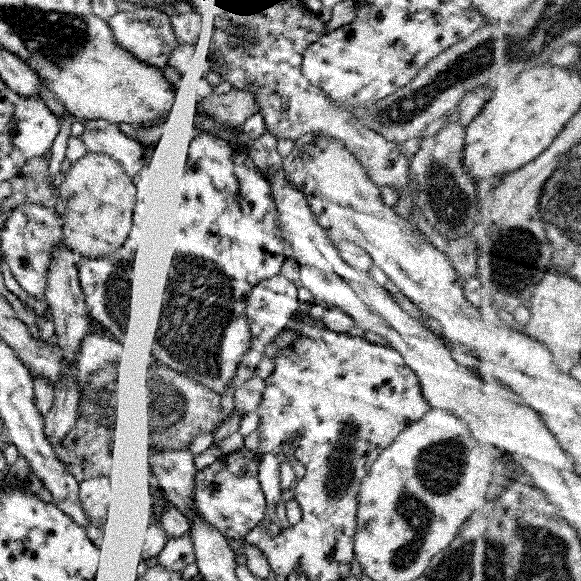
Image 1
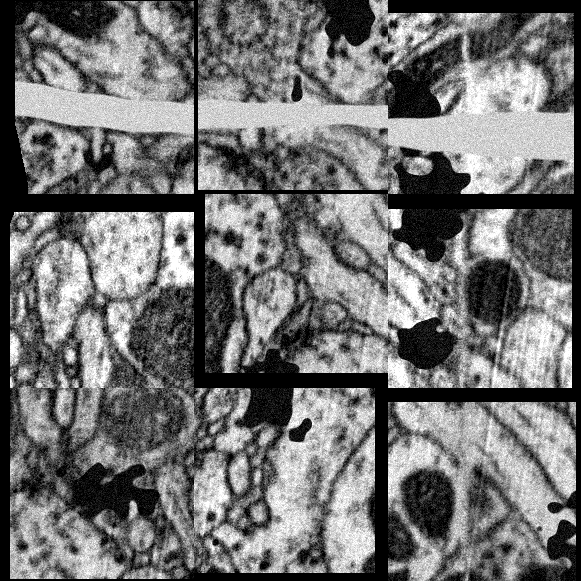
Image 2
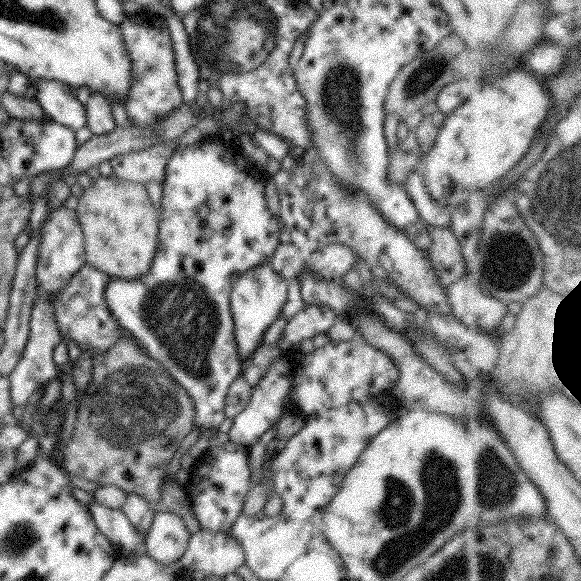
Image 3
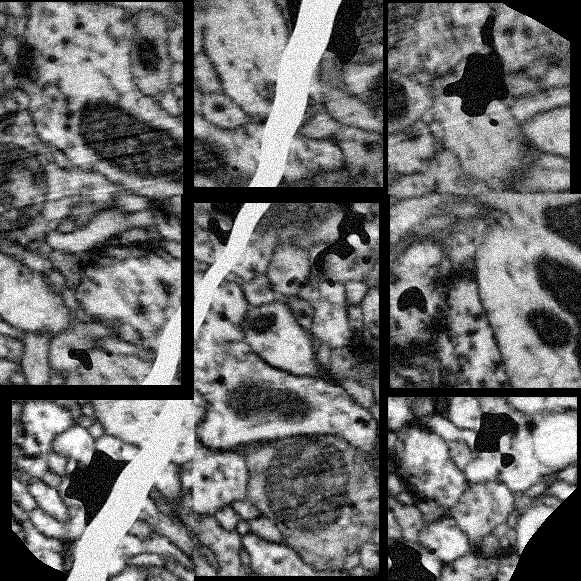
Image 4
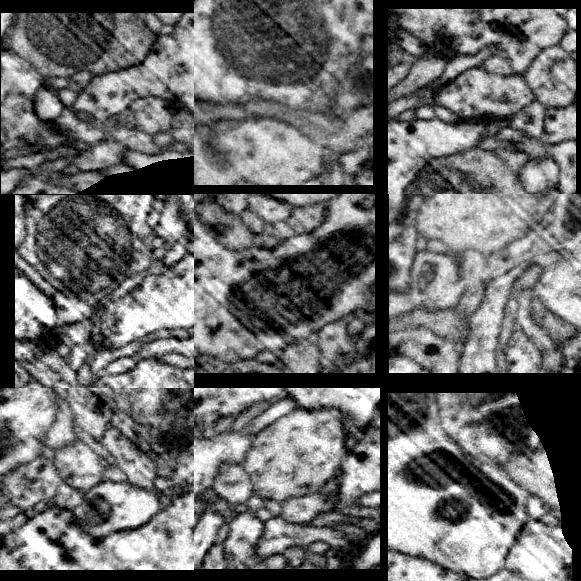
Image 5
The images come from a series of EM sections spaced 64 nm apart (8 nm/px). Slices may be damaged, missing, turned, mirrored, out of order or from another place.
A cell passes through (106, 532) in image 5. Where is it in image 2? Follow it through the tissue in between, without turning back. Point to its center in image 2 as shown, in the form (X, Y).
(270, 302)

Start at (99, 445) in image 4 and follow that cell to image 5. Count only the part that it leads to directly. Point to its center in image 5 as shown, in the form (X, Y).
(302, 508)

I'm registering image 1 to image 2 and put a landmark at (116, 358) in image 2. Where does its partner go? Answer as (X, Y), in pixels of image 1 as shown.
(93, 323)

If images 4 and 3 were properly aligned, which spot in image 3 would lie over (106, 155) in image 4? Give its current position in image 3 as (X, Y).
(318, 96)

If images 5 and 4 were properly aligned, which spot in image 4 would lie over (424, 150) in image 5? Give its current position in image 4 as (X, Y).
(342, 428)

